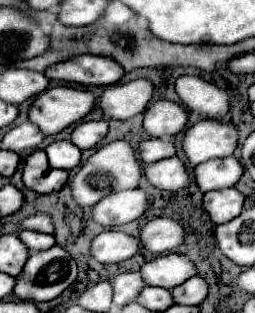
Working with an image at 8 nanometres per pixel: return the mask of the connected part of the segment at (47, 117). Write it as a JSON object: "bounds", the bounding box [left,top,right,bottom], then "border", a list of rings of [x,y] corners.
{"bounds":[30,87,96,135],"border":[[[54,87],[40,93],[30,107],[30,121],[46,135],[56,135],[66,127],[82,121],[96,105],[90,91],[76,87]]]}

